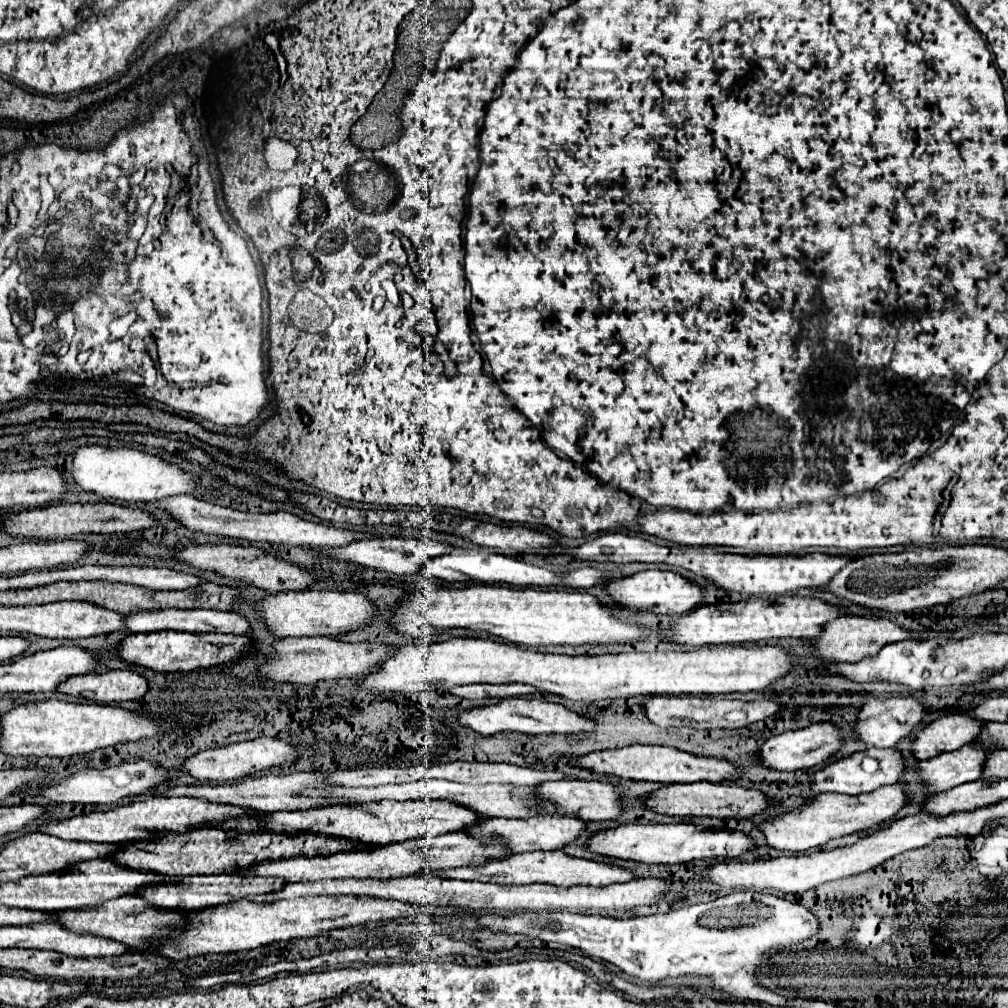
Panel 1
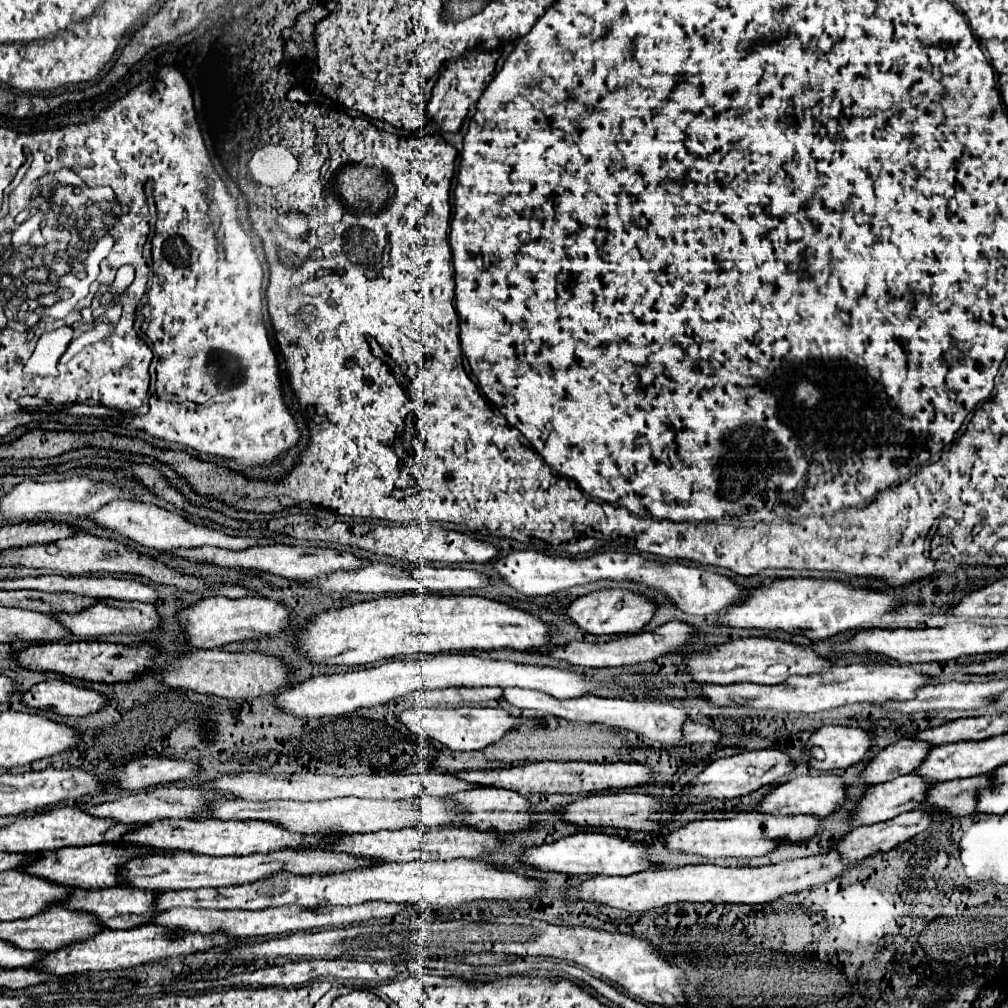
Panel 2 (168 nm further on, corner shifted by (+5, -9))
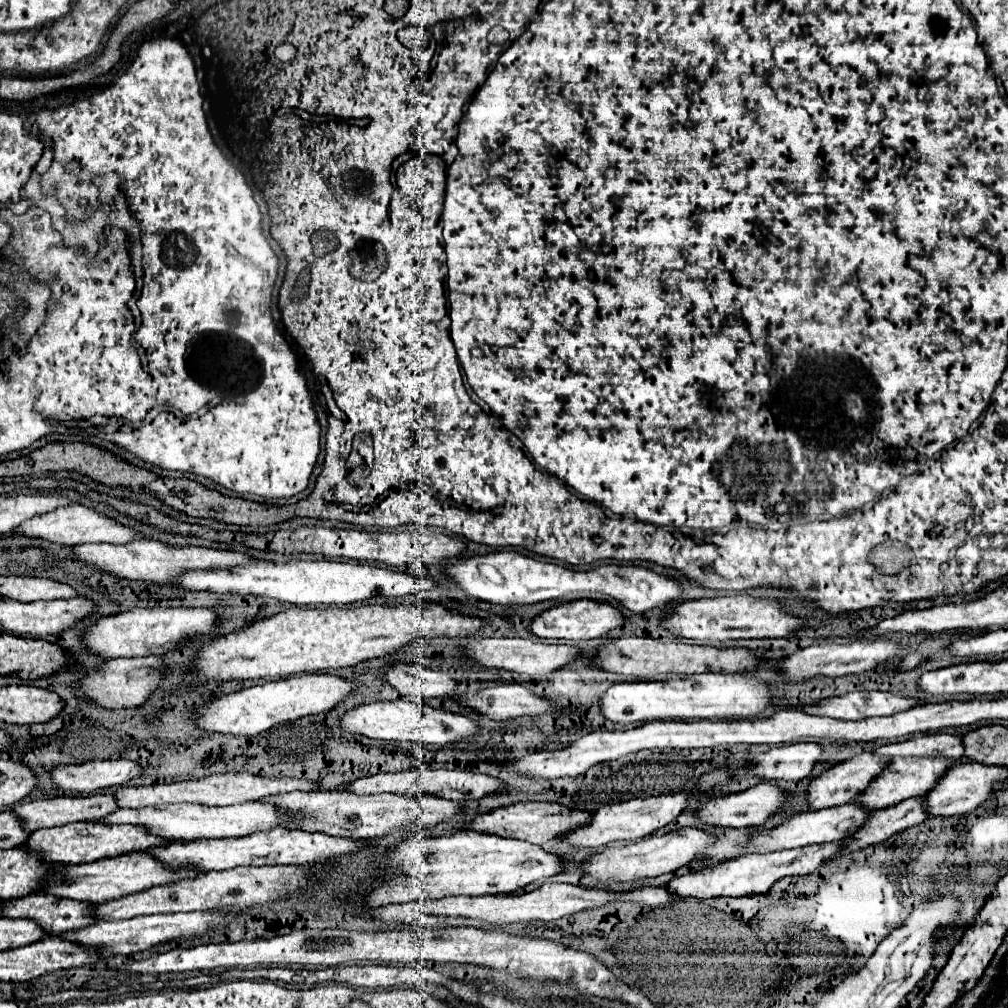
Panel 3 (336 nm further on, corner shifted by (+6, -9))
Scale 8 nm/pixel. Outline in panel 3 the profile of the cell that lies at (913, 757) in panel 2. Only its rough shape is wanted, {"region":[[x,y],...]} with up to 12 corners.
{"region":[[865,752],[815,776],[809,810],[849,804],[881,772]]}

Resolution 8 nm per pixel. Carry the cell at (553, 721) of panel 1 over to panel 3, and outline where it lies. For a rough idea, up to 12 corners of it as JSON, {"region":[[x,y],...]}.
{"region":[[395,700],[343,712],[341,728],[373,740],[447,746],[469,716]]}

